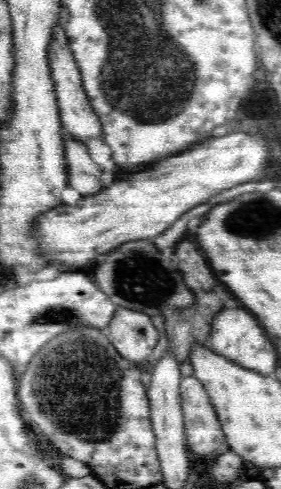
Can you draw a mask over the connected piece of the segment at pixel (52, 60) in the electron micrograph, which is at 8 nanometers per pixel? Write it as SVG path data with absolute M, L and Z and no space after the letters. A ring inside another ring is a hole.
M61 22L53 26L53 34L49 46L46 47L47 59L49 59L50 76L53 77L53 86L57 95L57 107L62 122L62 128L69 136L85 143L87 138L103 137L101 119L89 104L89 96L82 85L81 71L77 68L77 61L69 50L69 39L66 38L65 29Z

